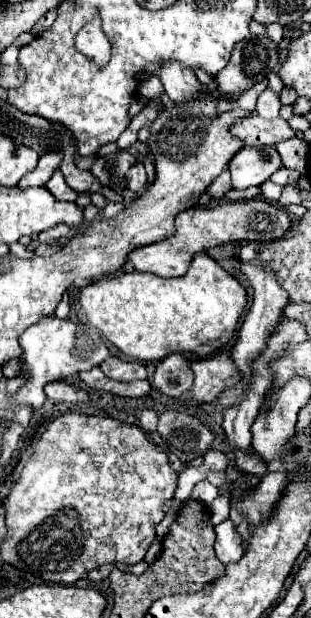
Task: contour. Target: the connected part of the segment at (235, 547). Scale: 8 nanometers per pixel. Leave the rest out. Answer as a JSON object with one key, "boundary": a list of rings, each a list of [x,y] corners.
{"boundary":[[[225,519],[223,523],[215,525],[215,553],[217,553],[217,559],[227,565],[227,563],[235,563],[243,557],[245,549],[243,549],[243,543],[241,543],[241,537],[235,529],[235,523],[231,519]]]}

